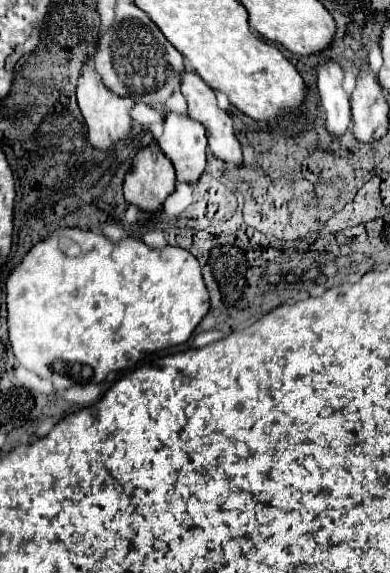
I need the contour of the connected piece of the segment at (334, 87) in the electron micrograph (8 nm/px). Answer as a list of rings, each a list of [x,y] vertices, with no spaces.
[[[326,61],[318,67],[318,89],[326,113],[326,129],[332,137],[338,139],[352,123],[350,101],[342,89],[342,69],[338,63]]]

